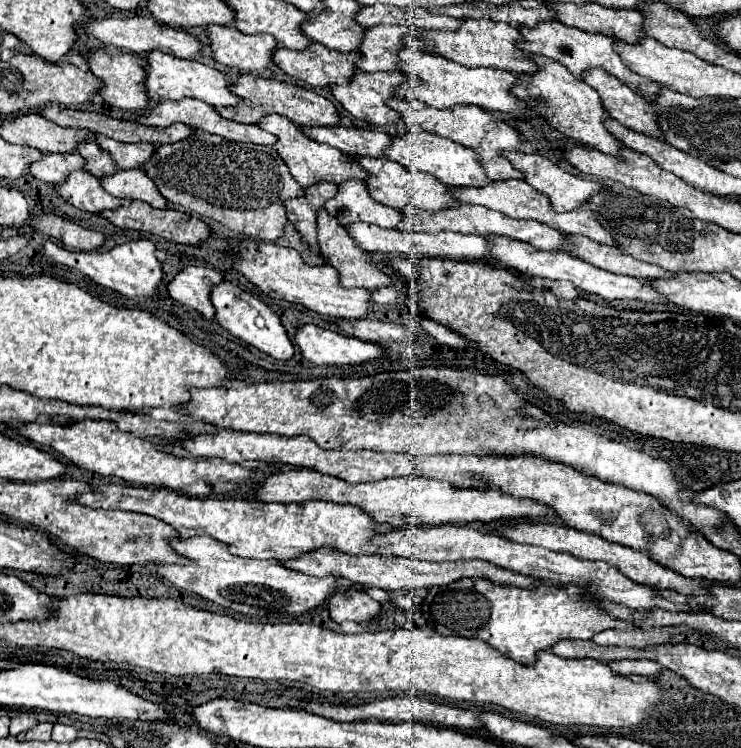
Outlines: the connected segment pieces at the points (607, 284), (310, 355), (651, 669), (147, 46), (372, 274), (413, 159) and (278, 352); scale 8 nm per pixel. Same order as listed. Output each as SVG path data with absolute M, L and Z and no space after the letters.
M485 236L485 240L491 246L491 256L497 258L499 262L503 262L505 266L515 268L521 274L529 274L529 276L541 276L541 278L549 278L549 280L569 280L573 282L575 288L585 290L589 294L597 294L605 300L641 300L641 302L663 302L667 304L669 300L665 300L663 294L657 294L657 290L653 290L651 284L637 280L633 276L617 276L611 274L607 270L601 270L597 266L587 264L585 260L571 256L571 254L563 254L563 252L545 252L545 250L537 250L525 242L519 240L511 240L511 238L503 238L503 236Z
M303 324L297 328L295 342L301 354L317 366L345 366L361 364L383 354L379 344L361 342L359 338L345 336L317 324Z
M617 660L609 662L609 668L617 674L639 674L639 676L659 676L663 672L661 664L649 660Z
M103 18L103 20L93 20L85 24L87 32L93 34L95 38L99 38L103 44L107 46L117 46L123 52L133 52L139 56L145 56L153 50L161 50L167 54L173 54L177 58L185 58L185 60L193 60L197 56L203 54L203 44L189 32L183 32L179 28L171 28L165 24L159 24L155 18L129 18L129 20L121 20L121 18Z
M319 210L317 214L319 220L319 244L321 244L321 252L327 264L331 264L333 268L339 270L341 274L341 284L345 288L369 288L369 290L377 290L377 288L385 288L393 284L393 278L387 276L377 262L373 260L373 254L369 254L367 250L359 250L357 242L353 242L353 238L349 238L349 232L345 230L345 226L341 226L337 222L337 218L333 218L327 210Z
M407 132L405 136L393 138L391 148L385 150L385 156L403 164L409 170L429 172L443 184L455 186L455 188L481 188L481 186L487 186L489 182L493 182L485 174L485 168L481 166L481 162L477 160L473 150L469 150L461 144L453 144L451 140L431 134L431 132Z
M223 280L217 286L213 286L211 302L217 310L215 320L223 328L227 328L235 338L259 348L261 352L267 352L269 356L273 356L277 360L289 360L293 356L293 344L287 338L287 332L285 332L279 316L265 302L261 302L259 298L255 298L247 290L241 290L237 284Z

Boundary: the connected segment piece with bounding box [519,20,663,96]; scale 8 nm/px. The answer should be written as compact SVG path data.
M555 20L555 22L539 22L535 28L525 28L525 26L521 26L519 32L521 32L523 38L525 38L525 42L519 44L525 54L535 54L535 56L553 58L553 60L561 62L561 64L563 64L571 74L575 74L575 76L583 76L583 74L585 74L587 70L591 70L591 68L603 68L603 70L607 70L609 74L613 74L615 78L619 78L621 82L625 82L631 90L639 90L639 88L643 86L649 96L657 96L657 94L661 92L661 88L663 88L663 84L657 84L657 82L649 80L649 78L641 78L641 76L637 76L633 70L629 70L629 68L623 64L621 56L613 50L615 40L609 38L609 36L603 36L603 34L587 34L587 32L583 32L583 30L579 30L579 28L569 28L569 26L565 26L565 24L557 22L557 20Z

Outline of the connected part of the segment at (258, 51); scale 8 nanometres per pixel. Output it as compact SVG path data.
M209 26L205 28L211 38L213 58L229 68L239 68L241 72L267 74L277 68L273 62L273 52L281 46L269 34L243 34L229 26Z

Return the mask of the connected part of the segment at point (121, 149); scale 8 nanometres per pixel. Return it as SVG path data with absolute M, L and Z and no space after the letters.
M97 136L97 144L107 150L115 162L119 164L119 168L141 168L149 156L153 156L155 146L151 144L125 144L125 142L117 142L113 138L107 136Z

